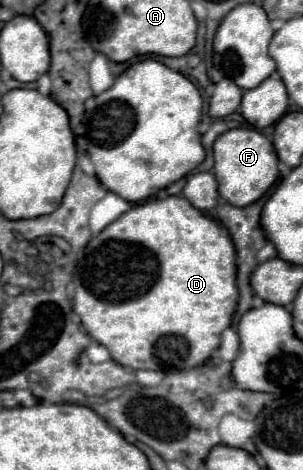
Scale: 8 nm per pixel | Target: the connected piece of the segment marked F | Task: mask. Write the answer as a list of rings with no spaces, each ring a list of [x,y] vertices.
[[[231,129],[217,137],[213,145],[215,153],[215,179],[219,183],[219,195],[231,205],[251,205],[265,195],[265,191],[275,183],[277,171],[277,153],[271,141],[257,133],[255,129]]]

